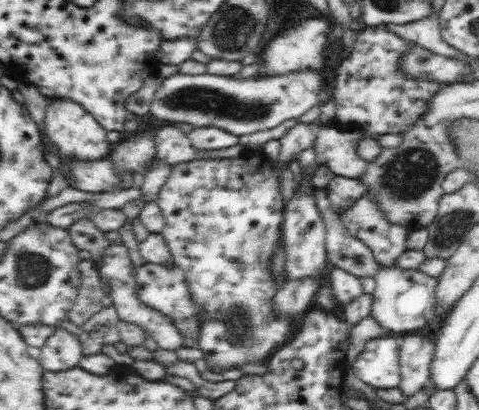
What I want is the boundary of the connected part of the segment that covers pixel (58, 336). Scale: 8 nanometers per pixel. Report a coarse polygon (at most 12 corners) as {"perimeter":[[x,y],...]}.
{"perimeter":[[61,328],[28,352],[45,372],[73,369],[80,340]]}

